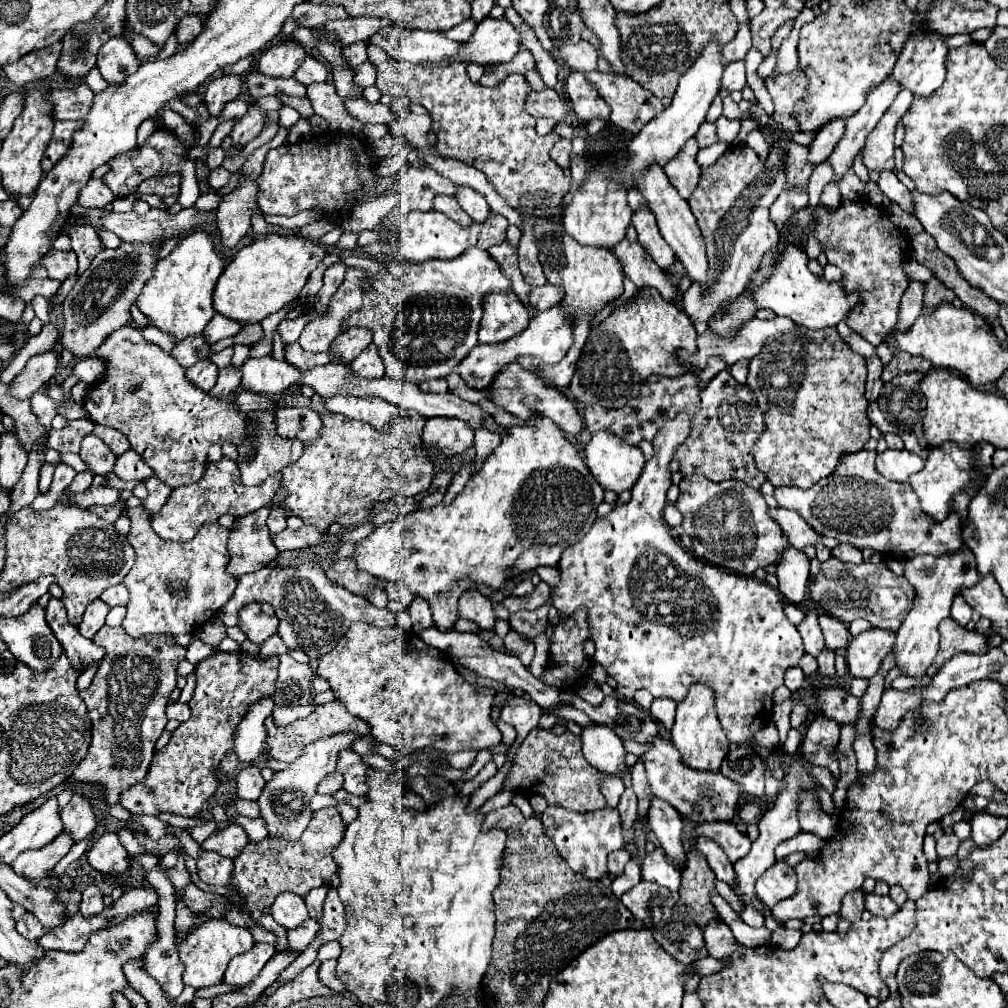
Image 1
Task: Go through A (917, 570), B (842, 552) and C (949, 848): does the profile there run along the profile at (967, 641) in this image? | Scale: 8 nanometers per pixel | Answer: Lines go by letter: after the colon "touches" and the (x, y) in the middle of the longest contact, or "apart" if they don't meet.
A: touches (939, 643)
B: apart
C: apart

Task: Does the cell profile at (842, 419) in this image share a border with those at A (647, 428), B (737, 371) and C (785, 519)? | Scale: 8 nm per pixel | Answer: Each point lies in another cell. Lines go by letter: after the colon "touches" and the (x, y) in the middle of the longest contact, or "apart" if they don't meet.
A: touches (760, 433)
B: touches (747, 371)
C: apart

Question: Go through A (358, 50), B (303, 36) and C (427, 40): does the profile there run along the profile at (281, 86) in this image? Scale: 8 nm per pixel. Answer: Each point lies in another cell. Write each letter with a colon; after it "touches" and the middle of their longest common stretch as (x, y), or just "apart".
A: apart
B: apart
C: apart

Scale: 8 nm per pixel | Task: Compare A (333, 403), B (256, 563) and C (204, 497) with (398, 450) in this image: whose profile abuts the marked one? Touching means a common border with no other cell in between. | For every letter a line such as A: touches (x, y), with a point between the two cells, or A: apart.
A: touches (367, 422)
B: touches (287, 492)
C: touches (281, 479)

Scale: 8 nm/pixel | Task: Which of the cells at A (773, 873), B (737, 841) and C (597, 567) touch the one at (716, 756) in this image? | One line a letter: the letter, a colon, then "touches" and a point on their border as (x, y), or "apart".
A: apart
B: apart
C: touches (714, 706)

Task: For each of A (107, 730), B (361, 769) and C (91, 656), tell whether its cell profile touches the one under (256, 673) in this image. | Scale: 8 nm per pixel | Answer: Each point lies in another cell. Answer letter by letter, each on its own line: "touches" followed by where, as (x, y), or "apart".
A: touches (140, 781)
B: apart
C: apart

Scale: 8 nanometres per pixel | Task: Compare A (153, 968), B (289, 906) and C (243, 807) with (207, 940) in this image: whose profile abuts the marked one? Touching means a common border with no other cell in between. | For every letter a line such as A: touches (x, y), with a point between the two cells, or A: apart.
A: touches (183, 963)
B: apart
C: apart

